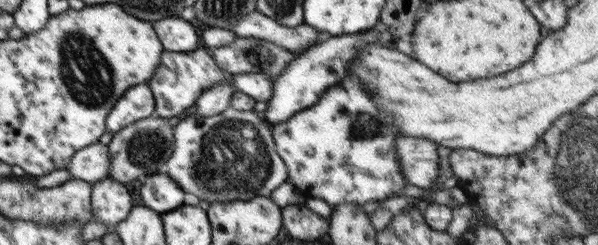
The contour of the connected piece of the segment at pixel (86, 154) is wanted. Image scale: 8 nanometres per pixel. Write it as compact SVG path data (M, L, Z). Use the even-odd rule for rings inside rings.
M97 142L75 153L66 170L71 172L72 179L92 184L107 178L110 167L108 145Z

